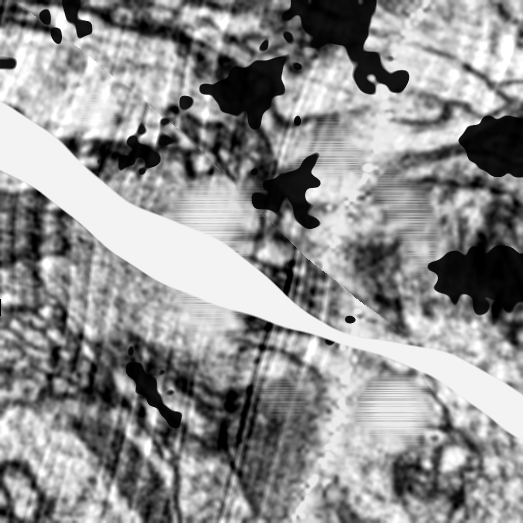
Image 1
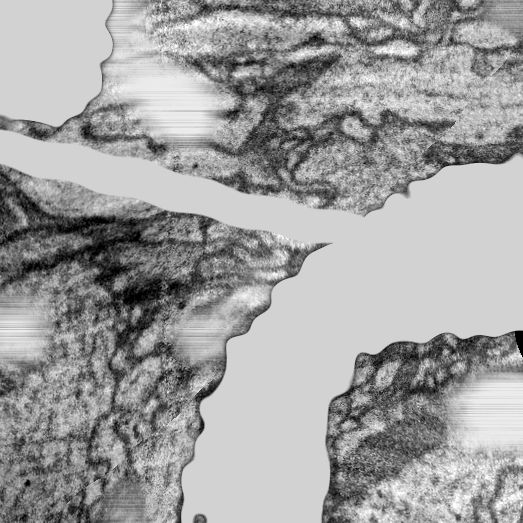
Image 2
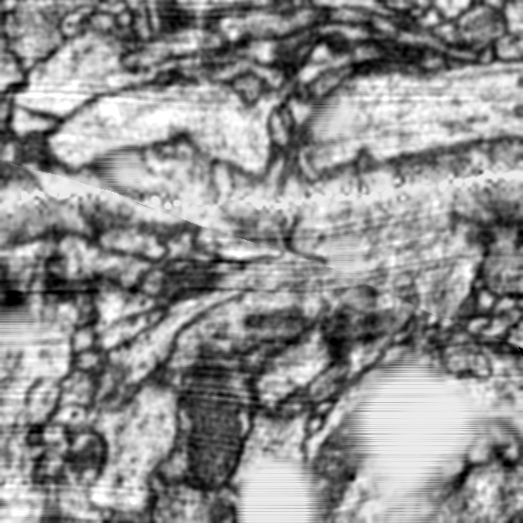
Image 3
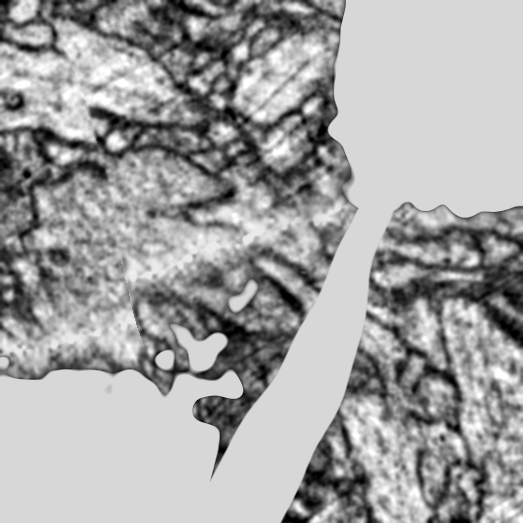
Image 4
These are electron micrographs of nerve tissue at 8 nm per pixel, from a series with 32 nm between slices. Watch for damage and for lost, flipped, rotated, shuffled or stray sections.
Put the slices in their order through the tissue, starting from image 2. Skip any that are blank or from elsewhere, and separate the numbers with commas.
2, 1, 3, 4

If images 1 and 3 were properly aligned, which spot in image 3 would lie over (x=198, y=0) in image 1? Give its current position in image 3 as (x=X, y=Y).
(x=328, y=26)

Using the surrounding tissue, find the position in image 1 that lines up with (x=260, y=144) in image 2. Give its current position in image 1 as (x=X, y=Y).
(x=259, y=154)

